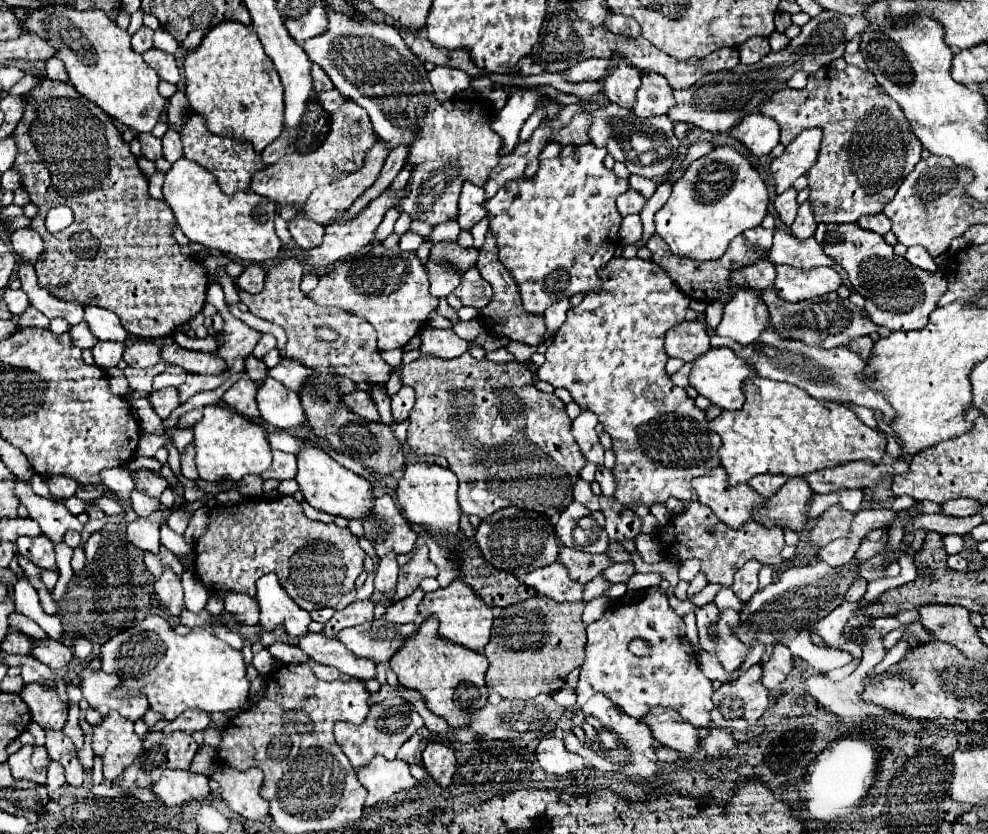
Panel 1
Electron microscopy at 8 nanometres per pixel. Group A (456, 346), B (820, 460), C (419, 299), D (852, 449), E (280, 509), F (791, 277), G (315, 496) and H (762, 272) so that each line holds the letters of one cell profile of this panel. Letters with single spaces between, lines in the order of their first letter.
A
B D
C
E
F
G
H

